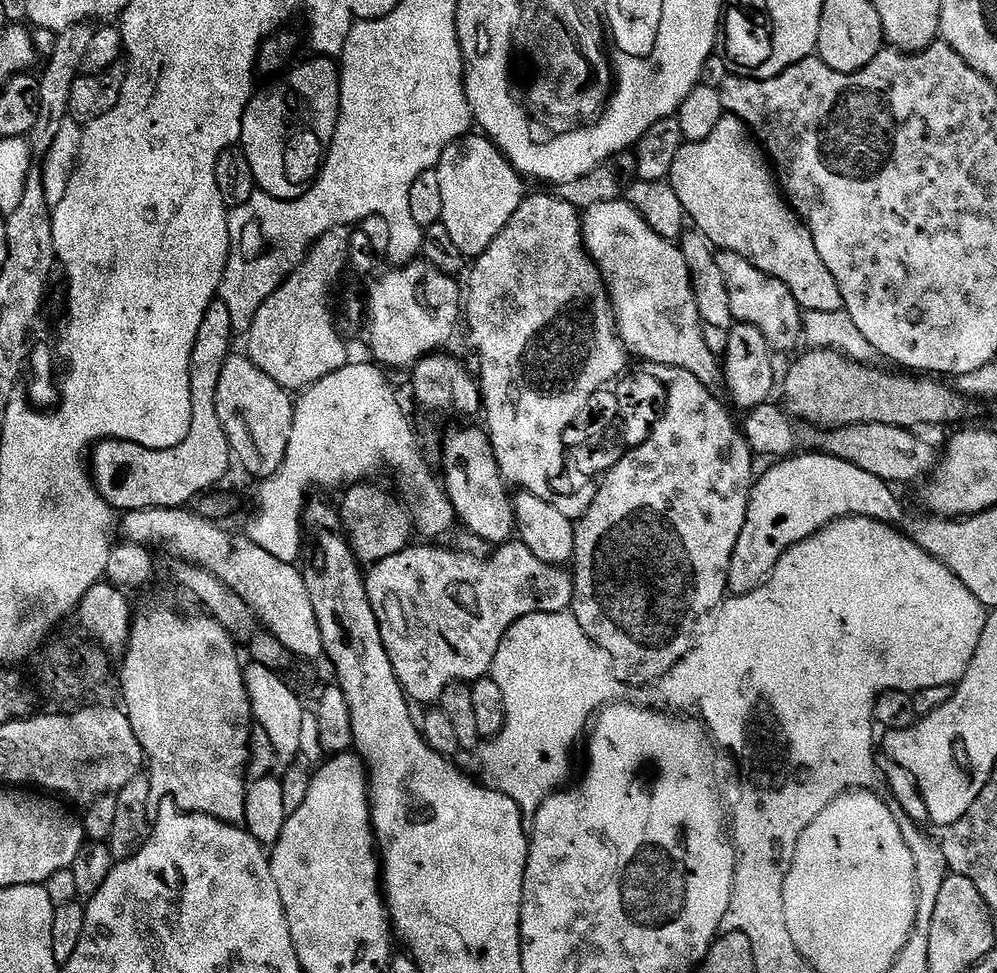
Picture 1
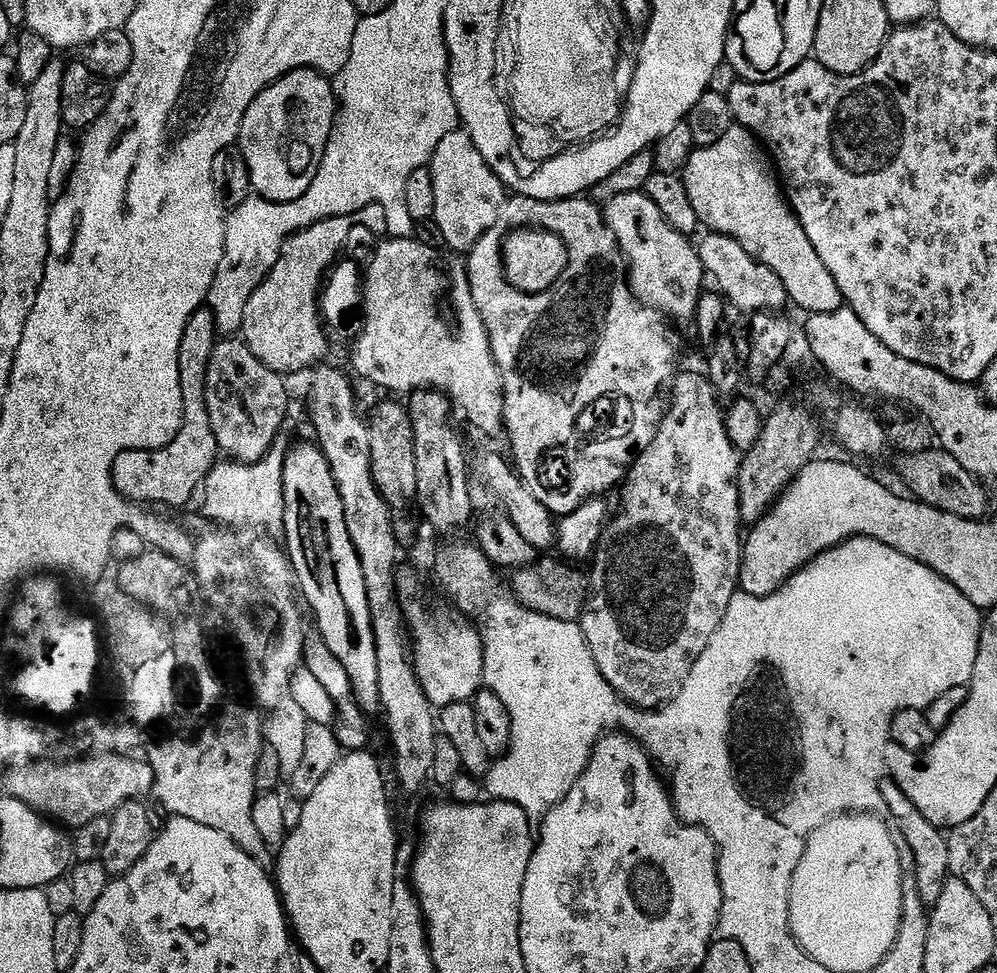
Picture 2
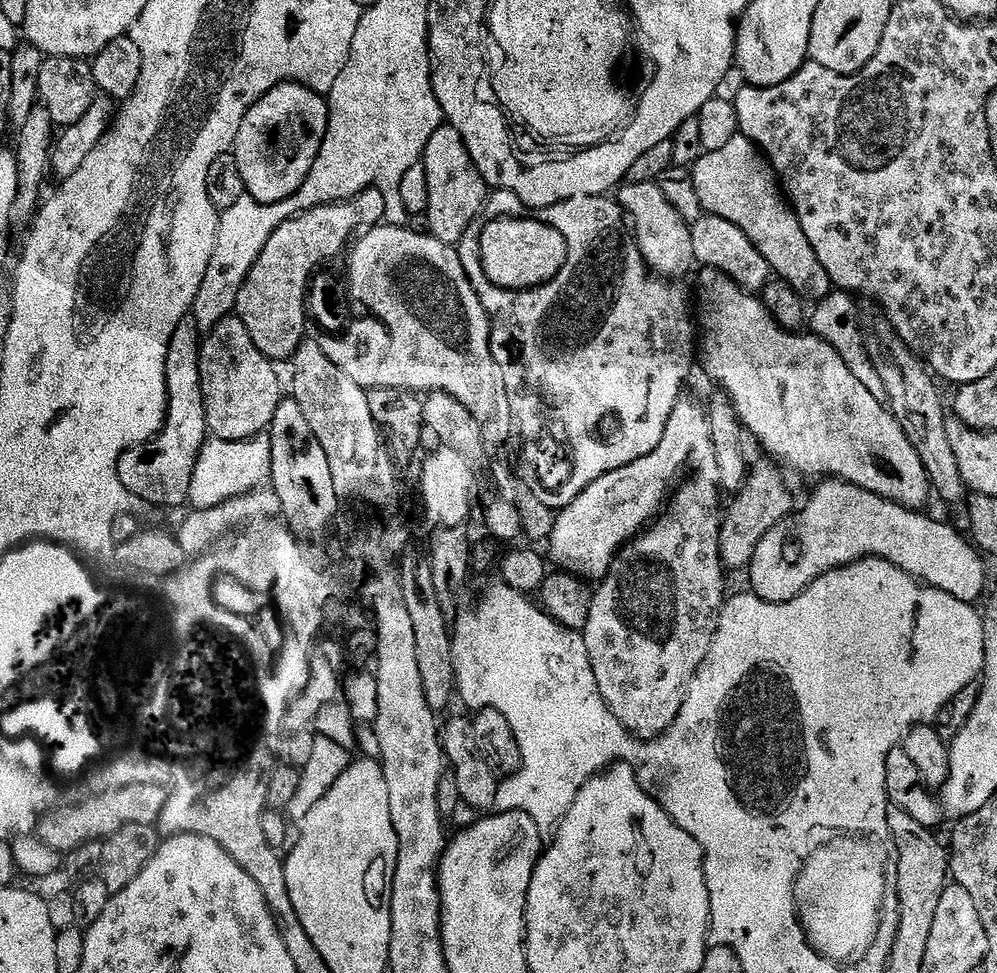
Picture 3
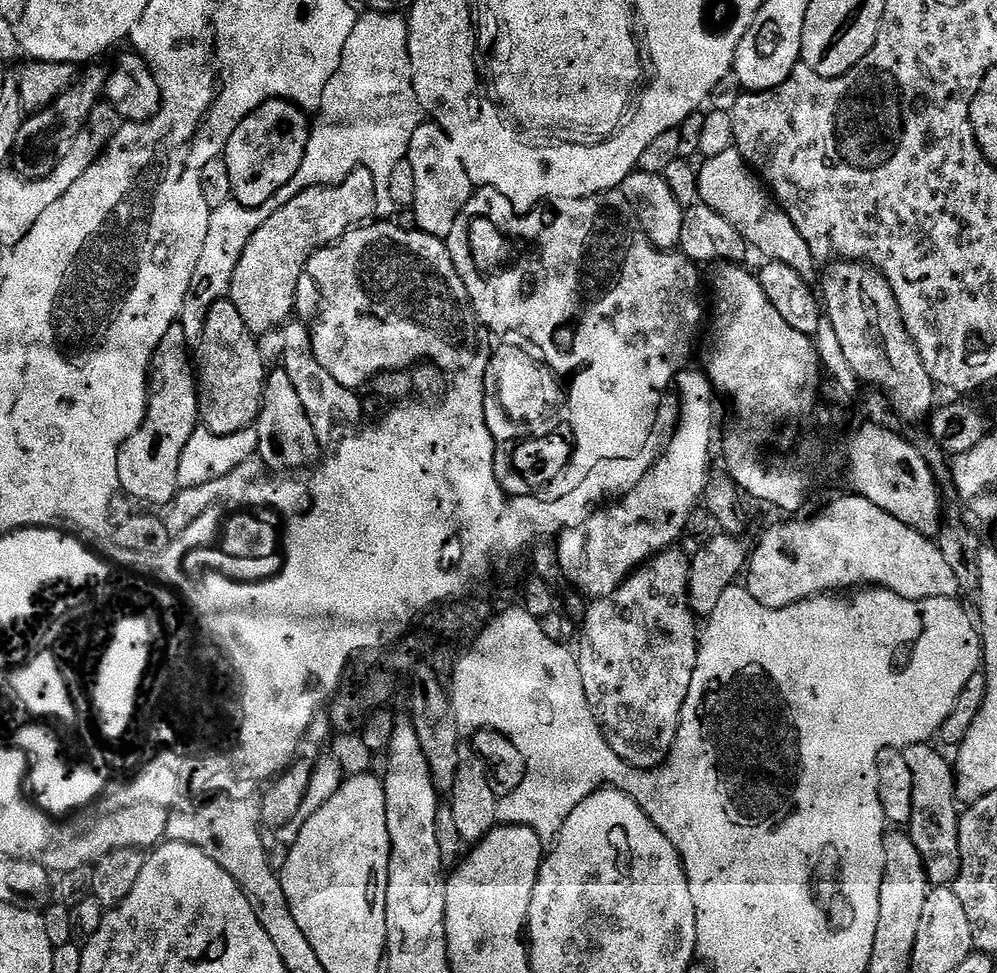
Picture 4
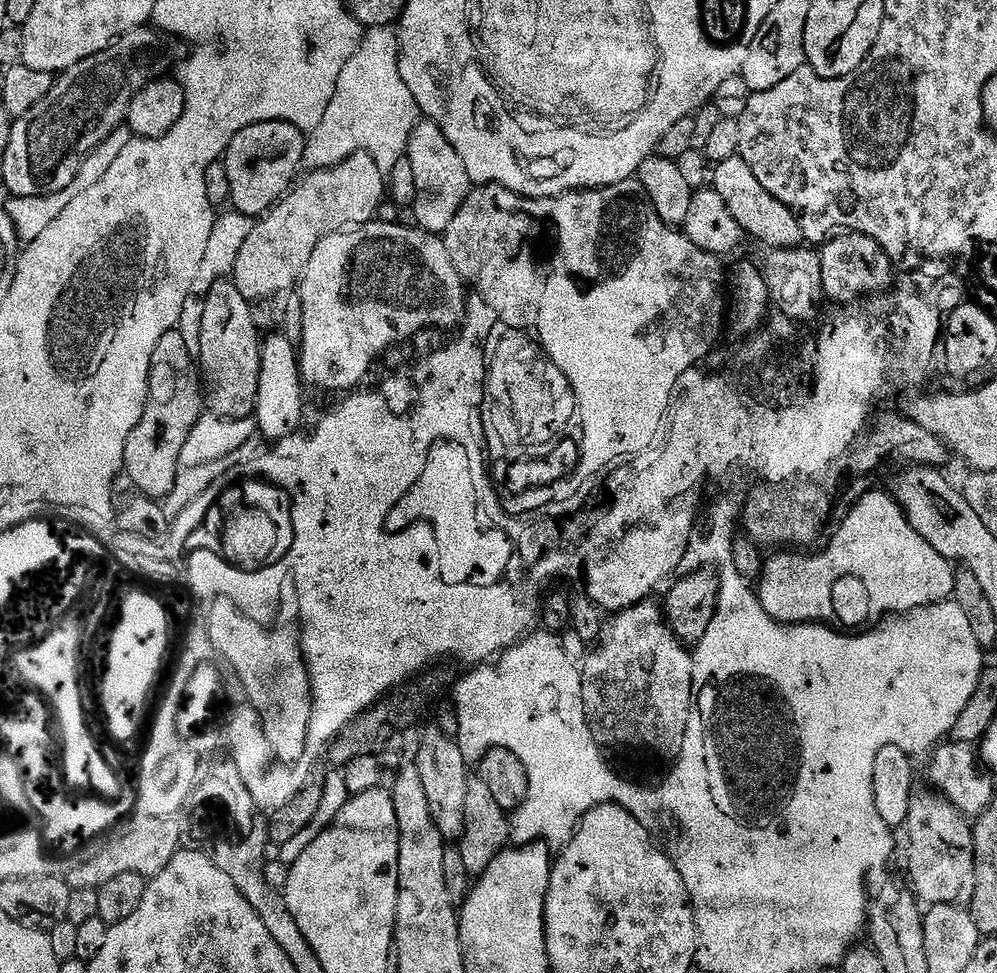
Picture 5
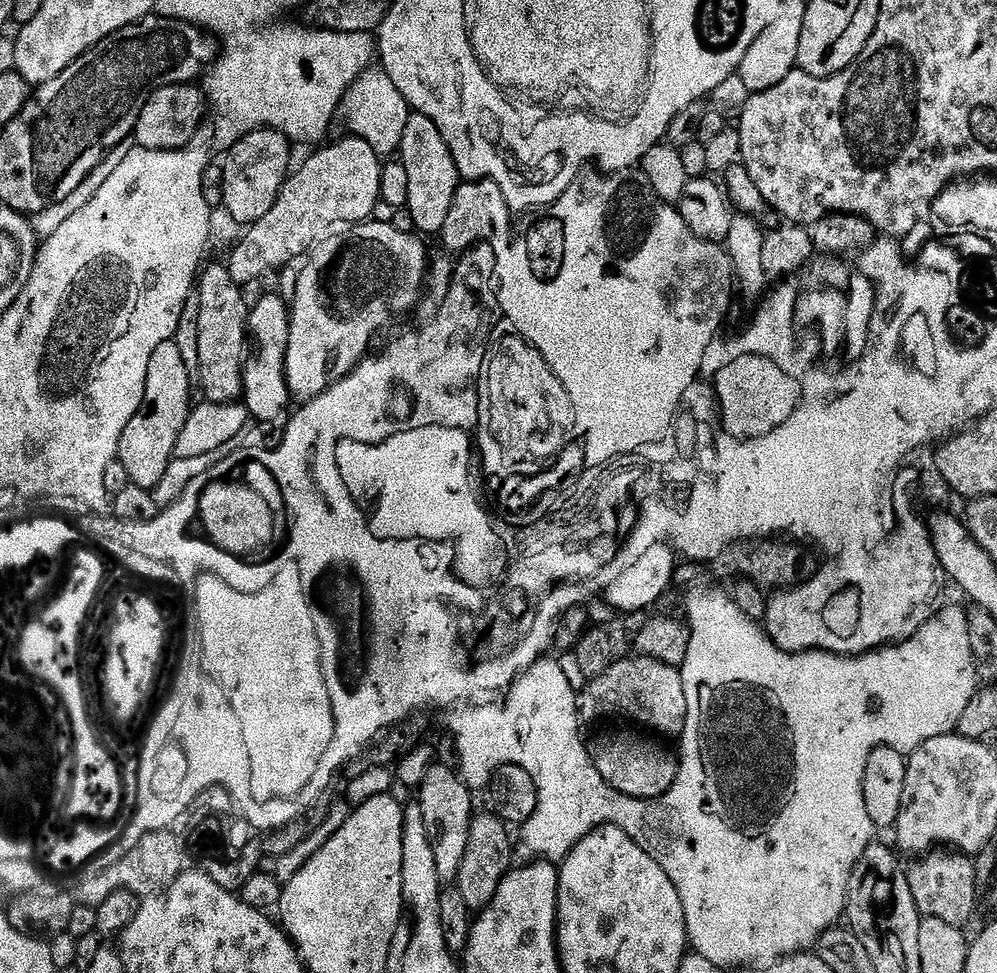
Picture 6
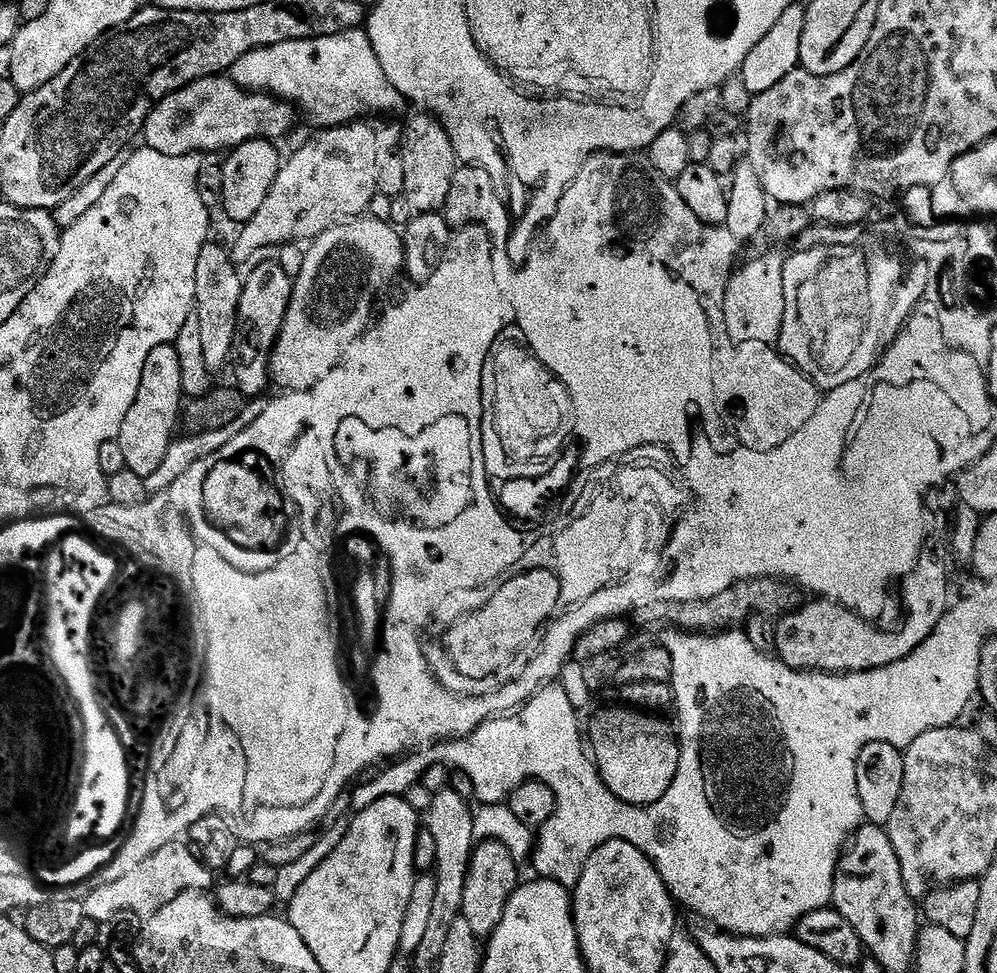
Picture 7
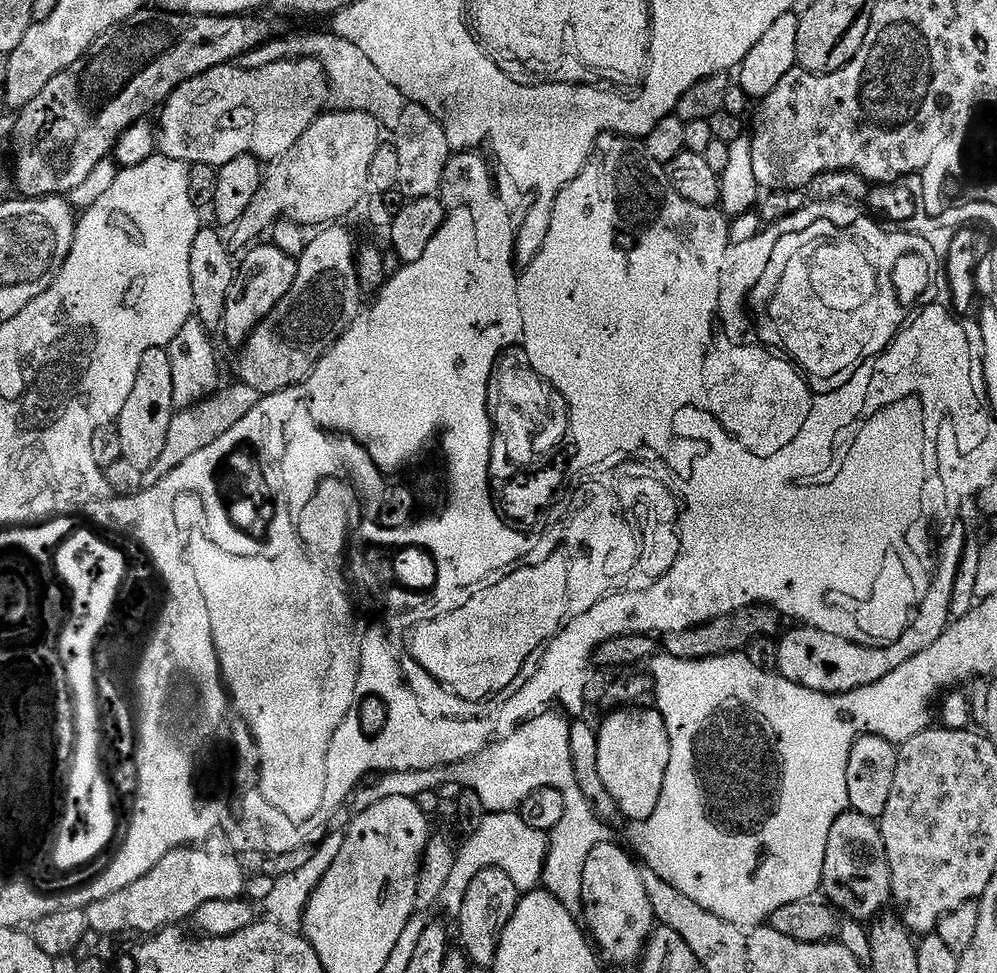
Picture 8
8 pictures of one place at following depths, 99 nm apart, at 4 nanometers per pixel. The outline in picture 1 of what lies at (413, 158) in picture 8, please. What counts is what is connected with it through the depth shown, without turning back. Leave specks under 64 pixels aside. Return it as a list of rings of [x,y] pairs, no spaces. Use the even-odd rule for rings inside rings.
[[[469,134],[447,148],[435,169],[442,185],[442,222],[451,240],[465,258],[483,254],[502,234],[506,222],[514,218],[514,210],[523,202],[526,189],[521,176],[507,156],[500,153],[492,140],[483,134]]]

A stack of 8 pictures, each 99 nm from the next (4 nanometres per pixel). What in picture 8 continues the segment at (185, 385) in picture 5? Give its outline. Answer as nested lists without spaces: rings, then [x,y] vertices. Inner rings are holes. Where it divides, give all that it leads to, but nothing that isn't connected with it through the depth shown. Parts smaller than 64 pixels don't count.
[[[151,348],[146,350],[146,354],[142,354],[138,378],[134,378],[134,390],[130,390],[130,398],[126,398],[126,406],[122,406],[118,421],[123,460],[138,466],[140,472],[147,473],[166,450],[166,436],[173,415],[174,373],[170,370],[168,349]]]

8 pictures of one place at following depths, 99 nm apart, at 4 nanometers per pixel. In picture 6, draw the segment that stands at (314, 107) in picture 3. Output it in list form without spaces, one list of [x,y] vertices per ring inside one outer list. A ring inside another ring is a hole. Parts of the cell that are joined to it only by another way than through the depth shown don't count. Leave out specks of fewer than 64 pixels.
[[[259,128],[258,131],[242,137],[226,153],[222,160],[224,169],[222,208],[223,211],[228,211],[228,216],[234,223],[251,226],[266,218],[270,206],[274,206],[284,181],[290,175],[290,169],[293,167],[292,151],[294,151],[294,145],[287,136],[274,131],[273,128]]]

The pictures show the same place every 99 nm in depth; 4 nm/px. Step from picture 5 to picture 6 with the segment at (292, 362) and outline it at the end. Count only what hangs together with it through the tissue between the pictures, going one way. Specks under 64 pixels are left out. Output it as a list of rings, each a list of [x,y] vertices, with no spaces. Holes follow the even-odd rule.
[[[269,294],[262,298],[257,305],[250,308],[248,313],[248,342],[250,351],[244,362],[244,395],[242,403],[248,408],[248,415],[253,421],[276,420],[284,411],[289,411],[290,397],[286,378],[286,350],[290,346],[290,304],[279,294]]]

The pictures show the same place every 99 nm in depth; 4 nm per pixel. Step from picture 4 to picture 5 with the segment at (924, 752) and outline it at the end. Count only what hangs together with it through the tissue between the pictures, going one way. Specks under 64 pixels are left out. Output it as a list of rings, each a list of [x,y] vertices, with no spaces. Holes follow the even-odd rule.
[[[935,791],[913,795],[908,806],[908,878],[911,891],[921,905],[971,905],[976,885],[976,851],[973,825],[952,801]]]

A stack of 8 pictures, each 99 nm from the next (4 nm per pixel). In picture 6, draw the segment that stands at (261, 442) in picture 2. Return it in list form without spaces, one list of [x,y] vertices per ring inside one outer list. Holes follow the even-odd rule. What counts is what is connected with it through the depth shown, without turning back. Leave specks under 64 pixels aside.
[[[223,263],[212,264],[198,276],[200,313],[198,314],[198,384],[204,387],[205,401],[214,404],[235,404],[244,395],[244,362],[249,351],[248,313],[241,285],[234,282]]]

